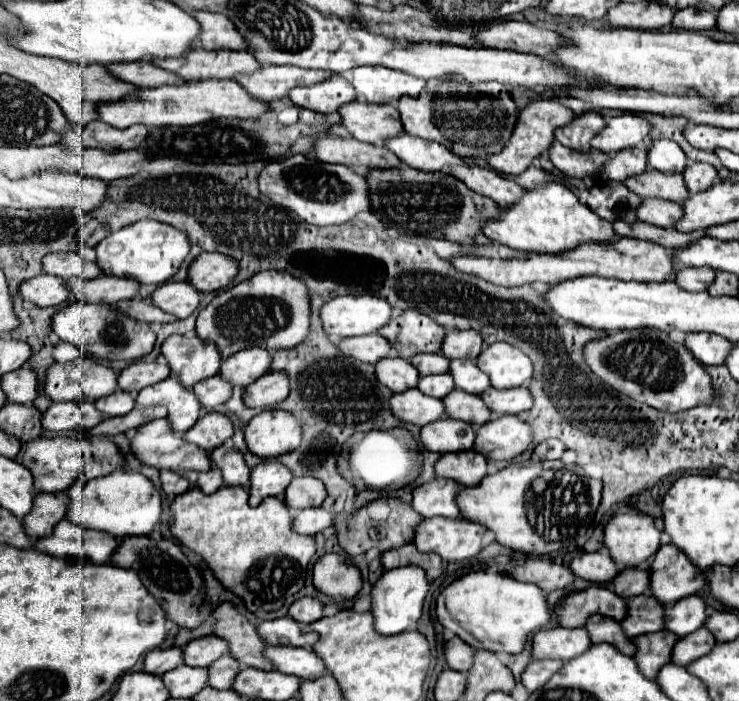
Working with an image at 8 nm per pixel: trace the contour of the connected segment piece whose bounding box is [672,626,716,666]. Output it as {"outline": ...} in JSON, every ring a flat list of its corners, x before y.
{"outline":[[702,626,700,630,680,638,680,642,676,644,676,654,672,654,672,662,680,666,688,666,690,662,706,656,714,646,716,646,716,638,708,628]]}

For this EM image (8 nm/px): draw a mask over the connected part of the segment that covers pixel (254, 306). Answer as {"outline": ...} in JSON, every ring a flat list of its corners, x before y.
{"outline":[[258,272,250,280,220,292,204,310,200,310,196,332,202,340,216,342,224,358,248,346,264,346,268,350,296,348,310,332,308,286,302,278,288,272]]}

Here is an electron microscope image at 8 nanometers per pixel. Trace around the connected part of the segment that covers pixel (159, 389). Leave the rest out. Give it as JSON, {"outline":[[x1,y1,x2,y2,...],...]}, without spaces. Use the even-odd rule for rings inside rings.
{"outline":[[166,378,138,392,138,406,168,406,168,420,176,432,190,430,200,418,200,402,192,388,182,386,176,378]]}

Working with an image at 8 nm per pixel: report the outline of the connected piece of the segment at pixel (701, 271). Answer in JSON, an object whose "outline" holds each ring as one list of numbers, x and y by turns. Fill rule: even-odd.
{"outline":[[708,266,704,268,682,268,674,272,674,282,682,288,682,290,690,290,690,292,700,292,708,288,708,282,712,282,716,270,708,270]]}

